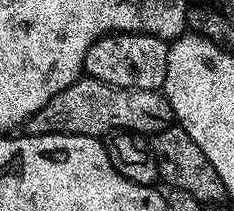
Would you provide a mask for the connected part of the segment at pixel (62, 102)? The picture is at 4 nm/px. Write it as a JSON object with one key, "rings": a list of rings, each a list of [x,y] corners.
{"rings":[[[81,76],[69,88],[57,92],[25,124],[28,134],[80,134],[102,139],[110,130],[132,130],[134,134],[150,136],[169,128],[175,113],[169,100],[157,90],[117,88],[96,78]]]}

